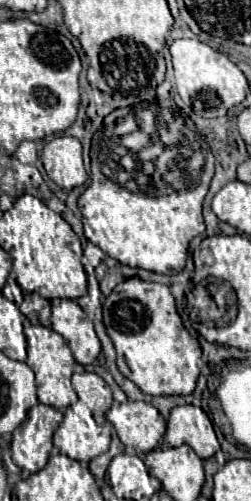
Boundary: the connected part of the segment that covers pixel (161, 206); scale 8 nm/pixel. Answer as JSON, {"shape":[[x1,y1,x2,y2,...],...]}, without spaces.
{"shape":[[211,155,203,165,201,183,193,189,173,191,161,197,149,197,141,189,131,191,127,185,121,185,101,169,93,167,91,185,79,197,79,211,83,213,85,237,95,243,105,255,117,259,129,267,141,267,153,273,175,275,185,267,189,241,205,231,201,203,209,189,213,177]]}

